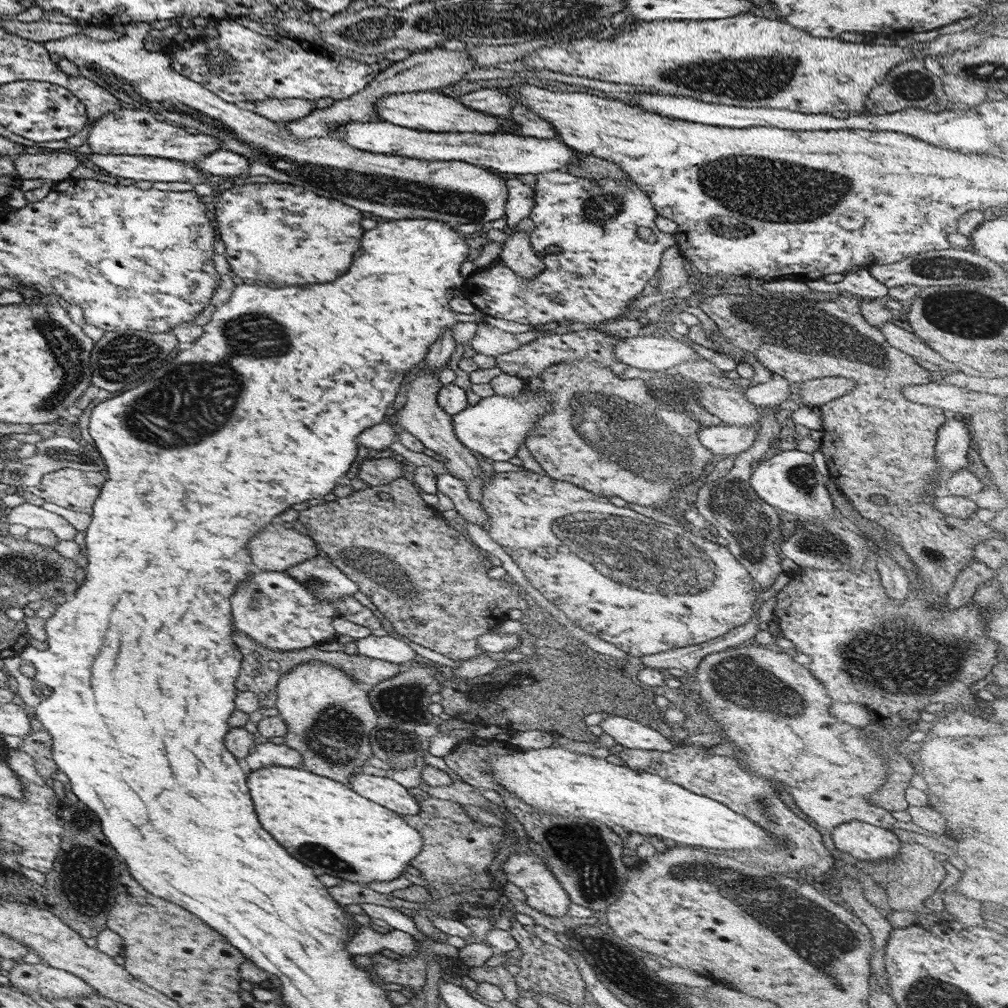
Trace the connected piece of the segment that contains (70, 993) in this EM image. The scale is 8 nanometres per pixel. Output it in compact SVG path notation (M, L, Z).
M17 961L8 971L10 986L21 994L39 994L54 998L73 998L74 996L90 996L96 994L85 981L63 970L44 965L27 964Z

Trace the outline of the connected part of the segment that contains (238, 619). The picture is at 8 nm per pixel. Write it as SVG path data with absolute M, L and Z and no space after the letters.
M253 570L251 580L237 586L229 598L235 628L259 646L271 650L299 650L317 643L333 641L332 620L339 616L330 602L319 600L305 585L286 572Z

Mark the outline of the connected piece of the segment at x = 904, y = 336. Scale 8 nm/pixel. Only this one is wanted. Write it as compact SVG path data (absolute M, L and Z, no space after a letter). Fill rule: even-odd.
M887 321L879 331L884 336L885 342L888 342L893 348L909 356L927 360L927 362L937 365L940 370L945 370L947 373L959 371L952 362L945 360L939 353L921 343L918 336L893 325L890 321Z

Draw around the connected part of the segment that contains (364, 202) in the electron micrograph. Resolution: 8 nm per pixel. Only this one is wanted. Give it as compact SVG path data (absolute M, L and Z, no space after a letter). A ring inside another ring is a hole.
M128 22L119 26L123 36L115 40L99 42L78 32L61 40L43 42L41 46L47 50L48 54L54 53L59 58L66 58L77 67L81 76L88 78L121 102L131 104L137 110L145 111L150 115L161 114L163 122L178 125L184 129L195 128L201 134L218 138L220 149L240 154L249 163L249 170L243 176L267 176L276 183L298 186L317 196L331 198L361 212L369 212L384 218L385 221L430 218L452 227L459 224L480 224L486 227L491 221L503 216L506 187L503 179L498 175L468 162L426 161L365 152L331 137L295 138L282 127L282 123L274 123L263 118L250 110L248 106L225 102L200 84L180 76L170 67L169 53L144 50L142 40L150 30L149 26L151 24L146 22Z

